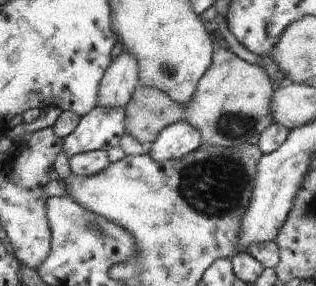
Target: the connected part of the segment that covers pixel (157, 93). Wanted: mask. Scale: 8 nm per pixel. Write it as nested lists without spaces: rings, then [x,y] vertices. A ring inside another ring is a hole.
[[[142,84],[124,108],[125,133],[139,143],[152,144],[167,126],[183,121],[181,107],[167,93]]]

